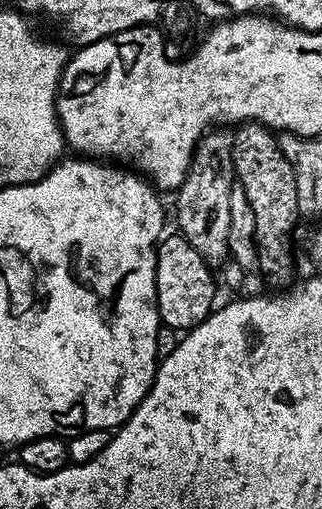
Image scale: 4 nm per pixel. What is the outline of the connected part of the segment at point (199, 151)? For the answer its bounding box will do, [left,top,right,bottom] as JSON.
[174,130,237,269]

